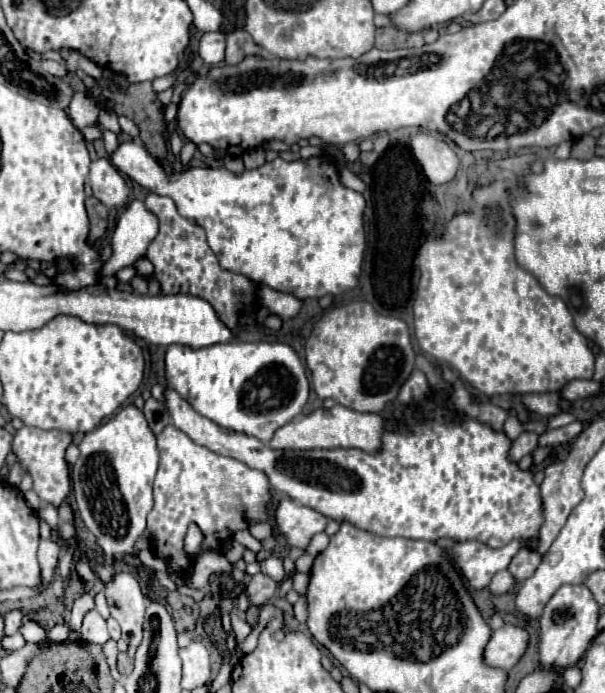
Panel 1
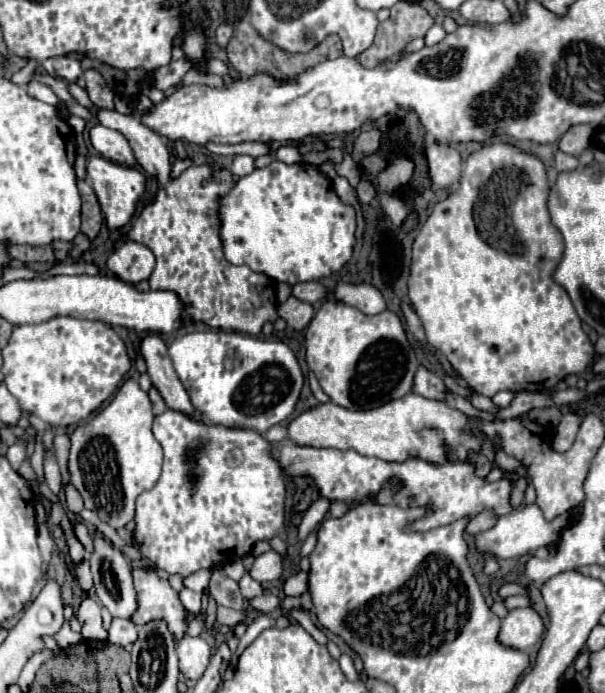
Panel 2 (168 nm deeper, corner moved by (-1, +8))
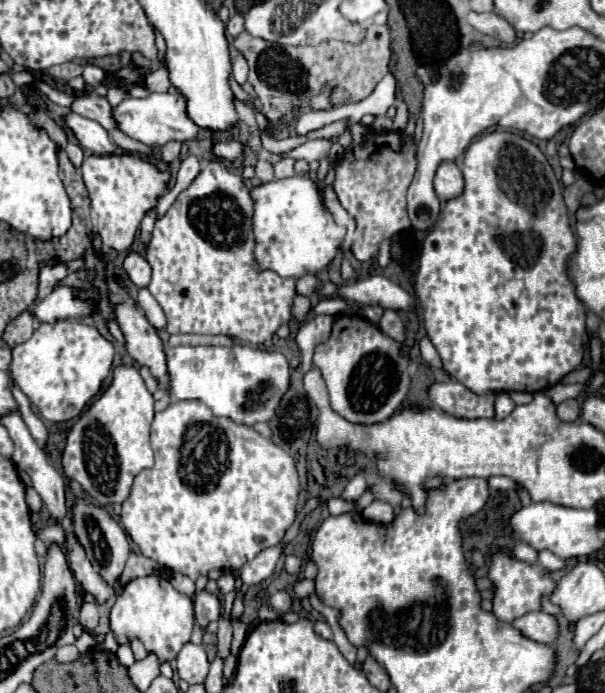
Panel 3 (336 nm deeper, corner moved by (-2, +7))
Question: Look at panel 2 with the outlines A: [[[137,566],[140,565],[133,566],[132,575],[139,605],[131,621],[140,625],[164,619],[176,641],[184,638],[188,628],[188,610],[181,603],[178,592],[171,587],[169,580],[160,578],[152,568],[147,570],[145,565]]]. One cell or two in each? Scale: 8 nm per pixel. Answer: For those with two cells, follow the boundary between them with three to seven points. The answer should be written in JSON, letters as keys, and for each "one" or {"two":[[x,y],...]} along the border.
{"A":"one"}

